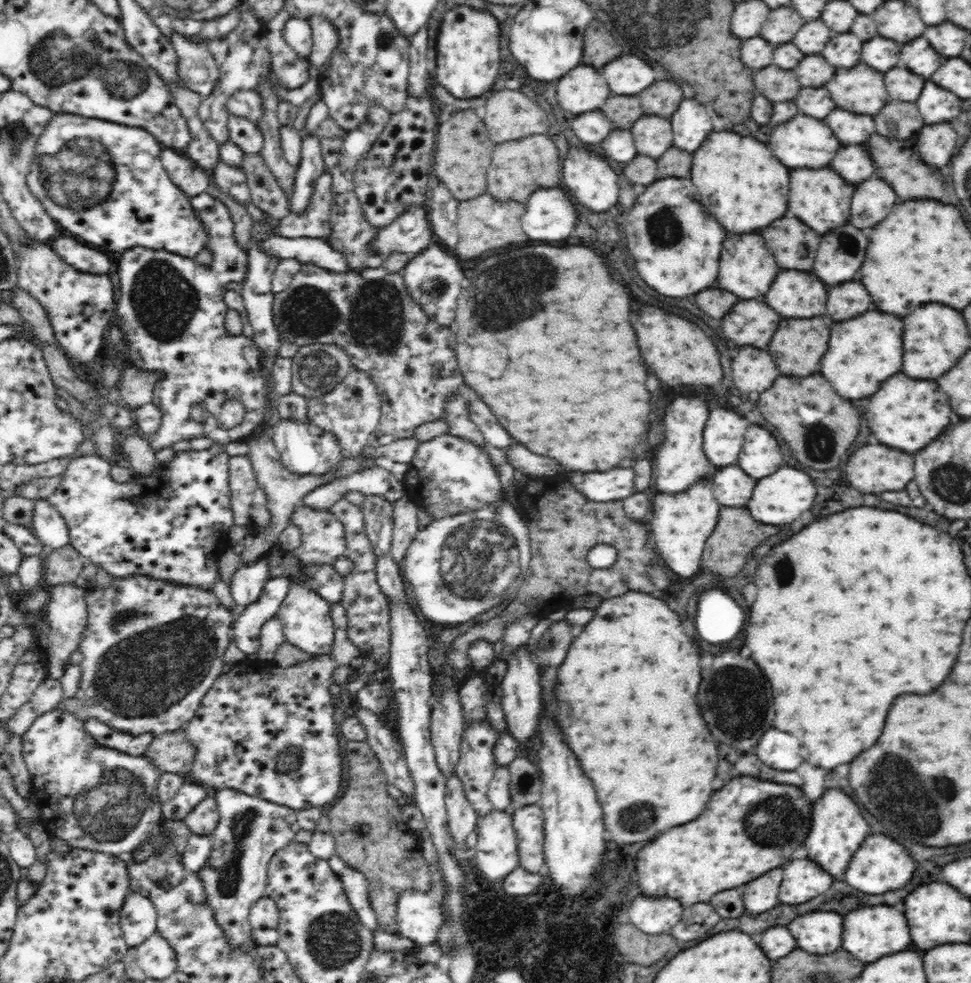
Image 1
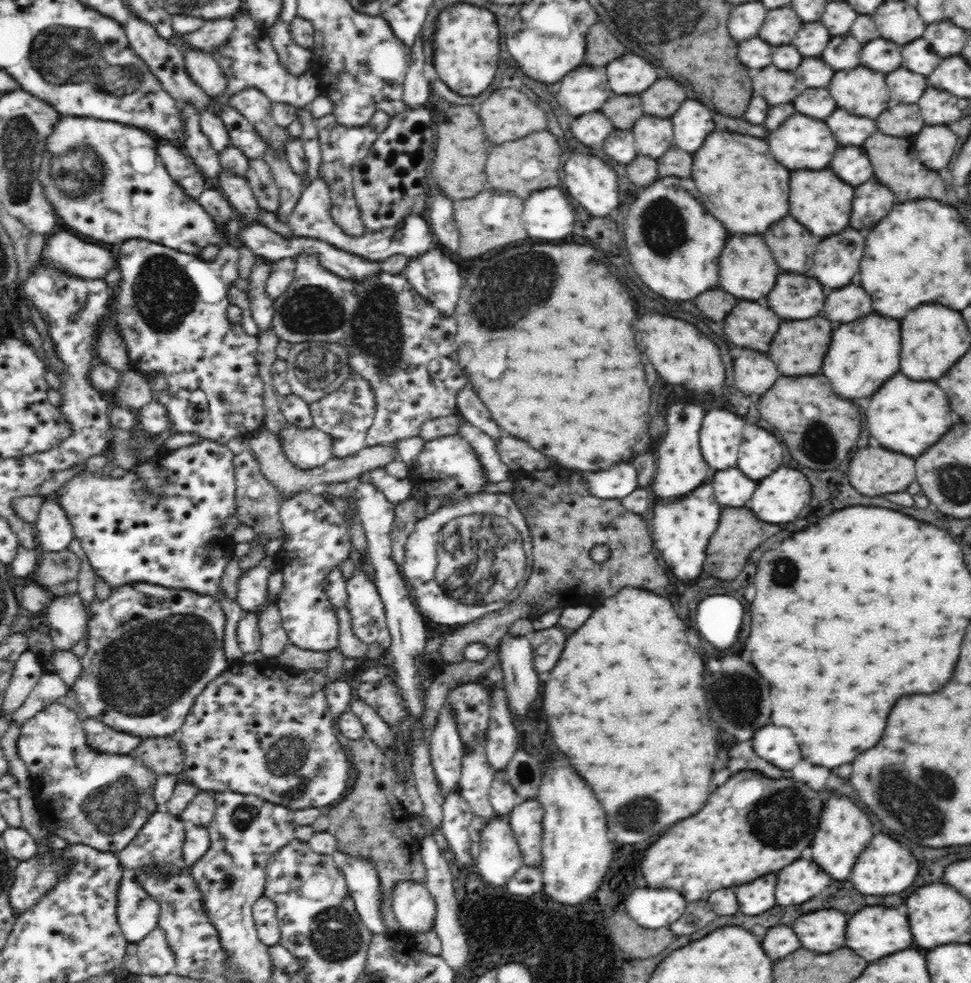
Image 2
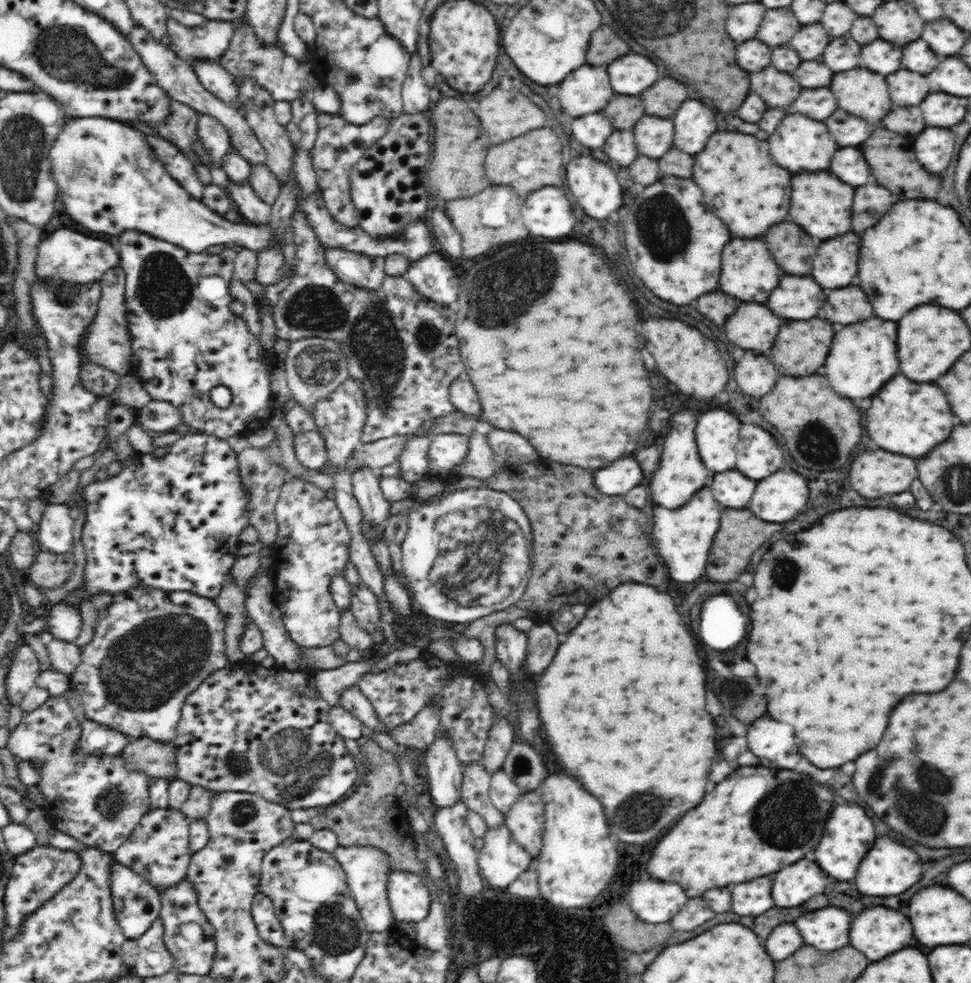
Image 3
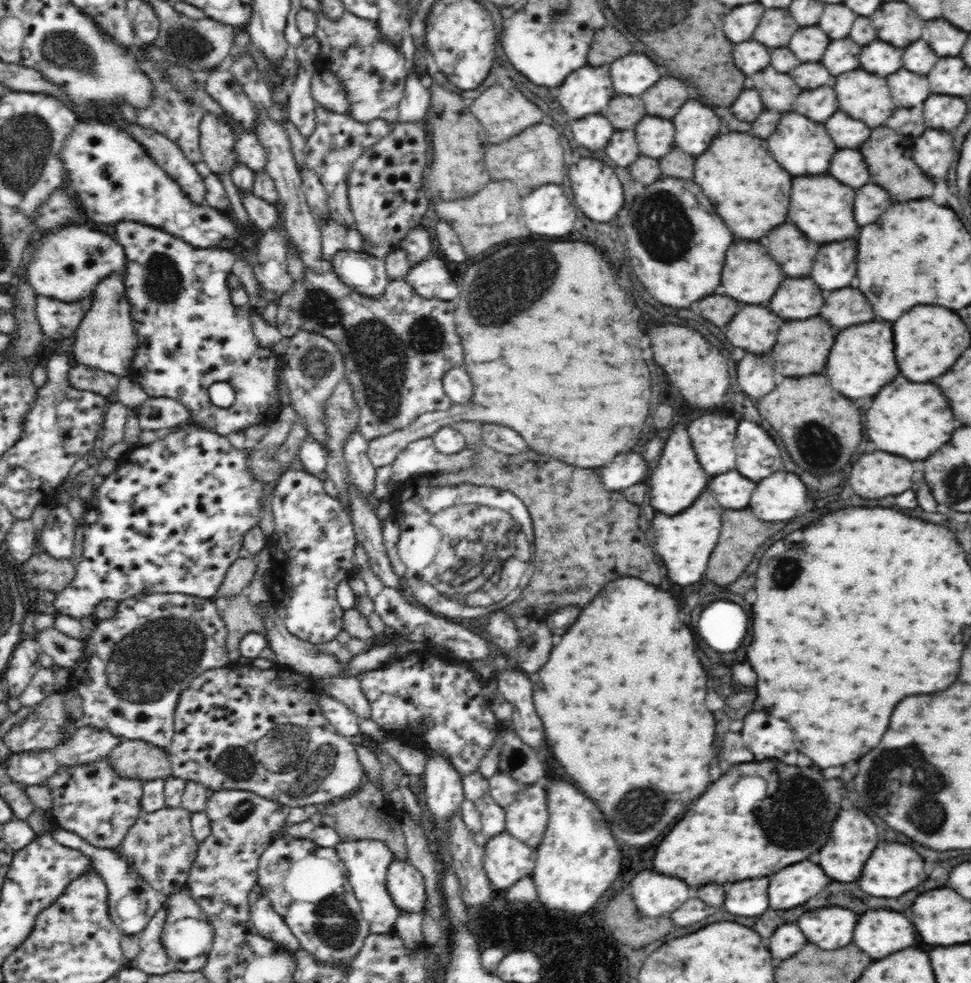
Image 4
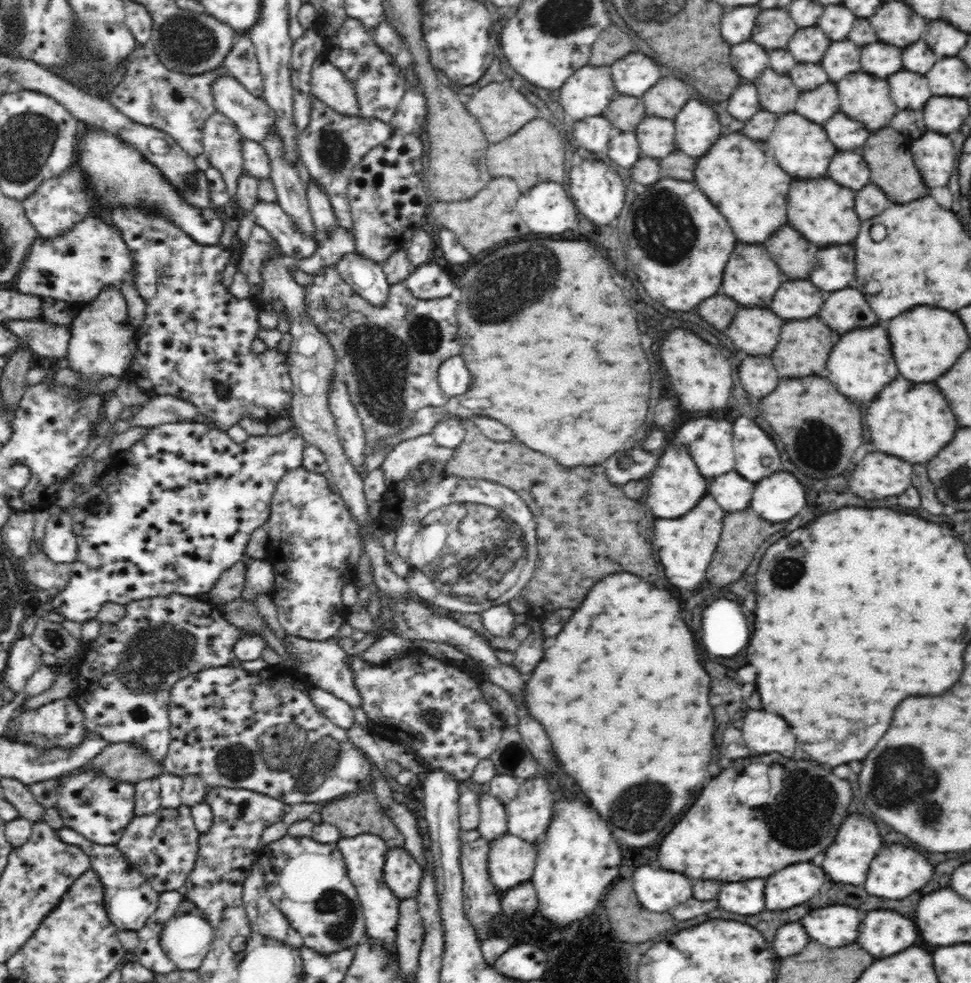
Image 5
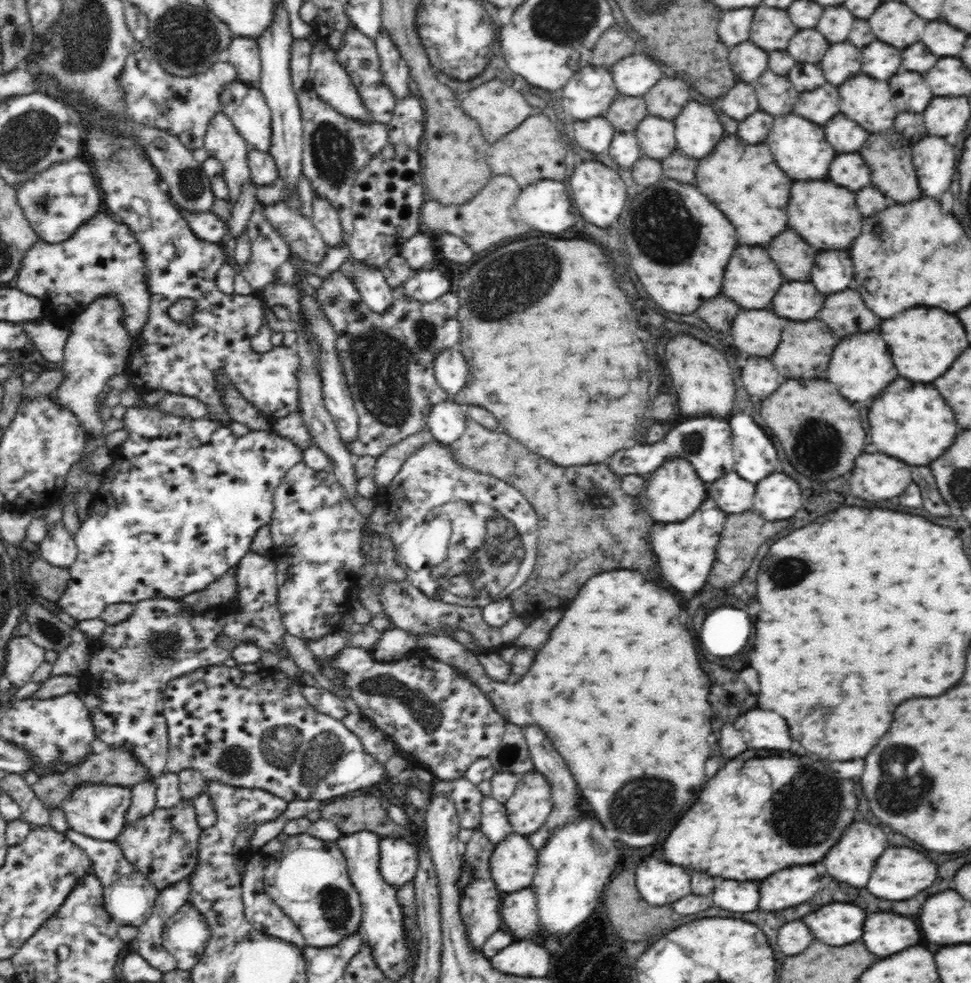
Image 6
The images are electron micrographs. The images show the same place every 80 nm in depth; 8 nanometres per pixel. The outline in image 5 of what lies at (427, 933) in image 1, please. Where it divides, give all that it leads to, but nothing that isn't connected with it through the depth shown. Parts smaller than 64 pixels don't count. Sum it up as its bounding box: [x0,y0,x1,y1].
[384,846,423,898]

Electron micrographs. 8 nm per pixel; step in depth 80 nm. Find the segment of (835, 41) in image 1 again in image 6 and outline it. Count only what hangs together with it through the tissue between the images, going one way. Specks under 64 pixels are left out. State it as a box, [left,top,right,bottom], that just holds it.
[820,42,860,86]

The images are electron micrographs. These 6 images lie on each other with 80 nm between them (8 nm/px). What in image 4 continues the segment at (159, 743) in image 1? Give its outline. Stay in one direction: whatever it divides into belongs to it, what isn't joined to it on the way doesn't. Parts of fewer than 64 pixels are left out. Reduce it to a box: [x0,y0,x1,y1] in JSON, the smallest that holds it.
[104,740,172,781]

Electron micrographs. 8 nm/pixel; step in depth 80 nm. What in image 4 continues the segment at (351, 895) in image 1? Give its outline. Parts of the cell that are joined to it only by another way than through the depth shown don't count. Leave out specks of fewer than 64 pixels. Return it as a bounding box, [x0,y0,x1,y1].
[335,839,401,934]

